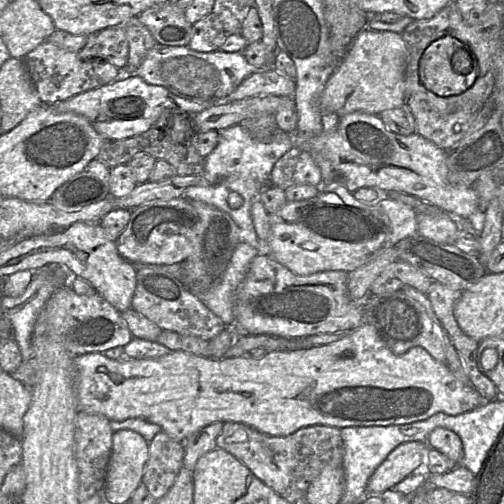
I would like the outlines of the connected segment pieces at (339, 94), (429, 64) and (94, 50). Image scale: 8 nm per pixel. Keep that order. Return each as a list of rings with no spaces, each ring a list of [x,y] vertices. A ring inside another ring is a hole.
[[[364,28],[325,84],[320,107],[341,117],[356,111],[379,115],[401,106],[405,103],[406,62],[407,48],[401,34]]]
[[[444,36],[433,41],[419,61],[419,77],[422,84],[438,96],[459,95],[469,89],[477,78],[477,60],[470,47],[460,40]]]
[[[123,26],[108,27],[88,35],[86,45],[78,54],[84,60],[101,59],[119,69],[125,68],[129,45]]]

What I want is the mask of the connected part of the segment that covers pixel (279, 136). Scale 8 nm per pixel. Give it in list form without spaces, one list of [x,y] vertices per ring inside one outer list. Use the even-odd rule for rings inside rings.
[[[241,123],[217,131],[218,143],[213,151],[204,157],[203,162],[202,175],[204,176],[207,184],[187,187],[184,192],[184,197],[188,200],[204,202],[227,213],[240,230],[241,243],[247,243],[258,249],[260,254],[269,254],[269,248],[267,244],[259,240],[257,237],[251,218],[251,205],[255,200],[259,199],[259,196],[264,189],[270,187],[268,185],[268,181],[271,170],[275,163],[292,148],[291,134],[282,131],[276,131],[269,140],[258,140]],[[232,192],[238,193],[243,199],[243,204],[239,208],[231,208],[229,206],[228,196]]]

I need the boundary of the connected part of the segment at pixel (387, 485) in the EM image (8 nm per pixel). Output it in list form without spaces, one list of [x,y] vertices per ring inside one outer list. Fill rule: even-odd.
[[[405,442],[394,448],[371,475],[366,495],[378,494],[393,487],[424,467],[430,447],[427,442]]]

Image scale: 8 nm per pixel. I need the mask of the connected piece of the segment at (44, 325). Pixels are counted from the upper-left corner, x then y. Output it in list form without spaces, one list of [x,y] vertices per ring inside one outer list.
[[[70,285],[58,288],[47,300],[34,326],[34,335],[49,335],[63,344],[73,356],[124,347],[133,336],[121,312],[98,293],[78,295]]]

